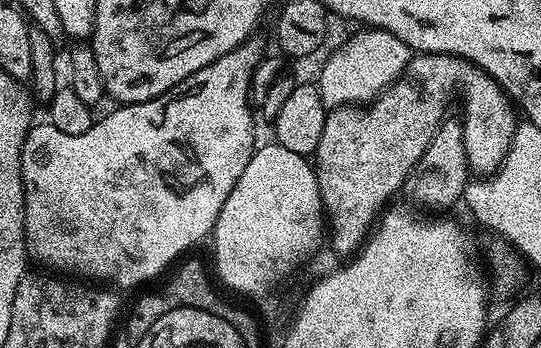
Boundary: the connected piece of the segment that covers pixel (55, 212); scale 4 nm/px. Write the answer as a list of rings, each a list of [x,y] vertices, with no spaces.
[[[254,38],[247,40],[236,50],[216,58],[216,62],[196,70],[196,74],[184,78],[184,82],[172,86],[167,92],[148,102],[115,107],[115,112],[108,113],[103,120],[102,117],[95,119],[94,125],[84,134],[76,134],[75,136],[64,134],[64,130],[56,130],[56,126],[52,126],[49,122],[35,123],[26,136],[22,151],[27,253],[33,259],[35,256],[40,263],[47,264],[50,268],[59,268],[62,271],[59,273],[69,274],[74,278],[89,278],[94,282],[119,284],[119,286],[114,286],[122,289],[134,288],[137,284],[142,284],[145,280],[160,275],[181,252],[188,251],[193,244],[200,243],[205,236],[207,239],[213,233],[214,224],[218,221],[218,215],[228,198],[228,194],[232,194],[232,186],[236,186],[240,174],[244,174],[244,166],[248,166],[251,156],[256,151],[254,120],[250,117],[250,79],[259,60],[263,59],[264,56],[264,51],[262,52],[261,46],[256,41],[257,39]]]

